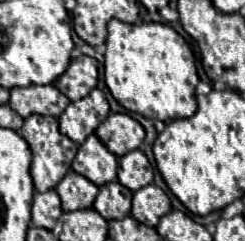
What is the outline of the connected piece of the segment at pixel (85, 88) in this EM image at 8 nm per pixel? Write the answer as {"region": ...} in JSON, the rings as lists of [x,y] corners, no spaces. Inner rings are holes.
{"region":[[[78,57],[70,61],[68,69],[56,79],[56,87],[70,99],[78,101],[80,97],[86,97],[98,83],[98,69],[94,65],[92,57]]]}

